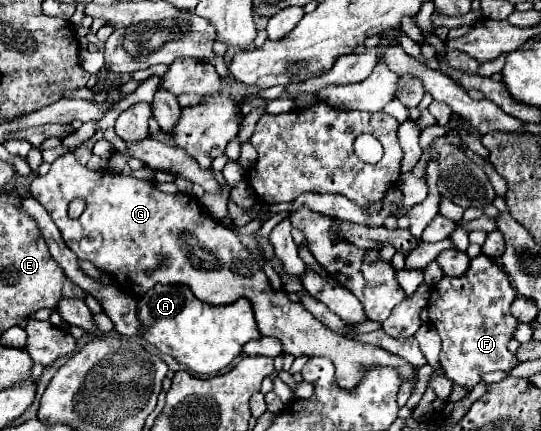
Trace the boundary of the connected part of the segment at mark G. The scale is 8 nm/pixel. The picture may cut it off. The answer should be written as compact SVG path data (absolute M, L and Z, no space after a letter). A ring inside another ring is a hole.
M72 152L60 156L46 176L34 176L30 190L60 228L68 248L80 260L90 260L96 268L110 272L132 294L142 296L156 284L180 282L188 284L196 298L214 306L244 296L252 302L258 328L264 336L278 338L286 354L330 358L336 366L336 384L342 390L352 390L362 380L360 376L364 376L366 368L378 364L396 368L402 380L414 378L414 366L400 356L332 332L300 302L290 302L282 290L274 292L266 274L240 244L238 236L202 212L198 200L192 196L164 194L152 182L124 174L92 172L80 166ZM74 198L86 200L86 210L80 218L68 216L68 204ZM146 270L154 270L154 274L146 276Z

